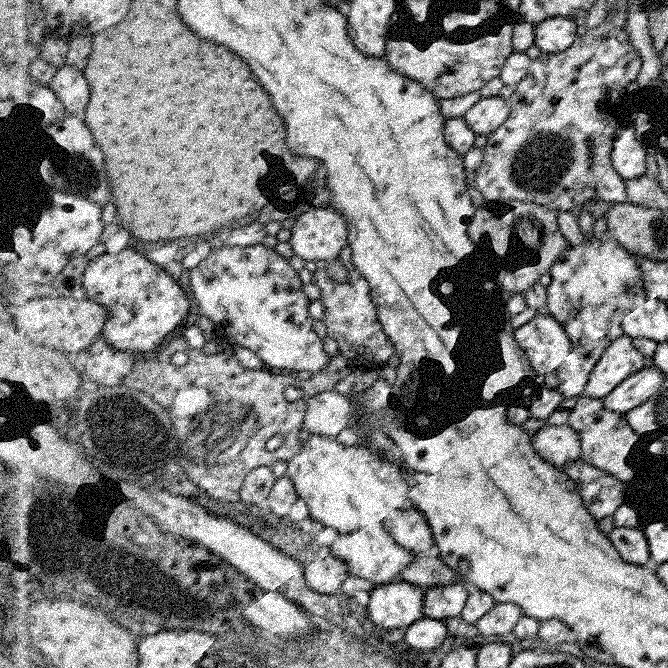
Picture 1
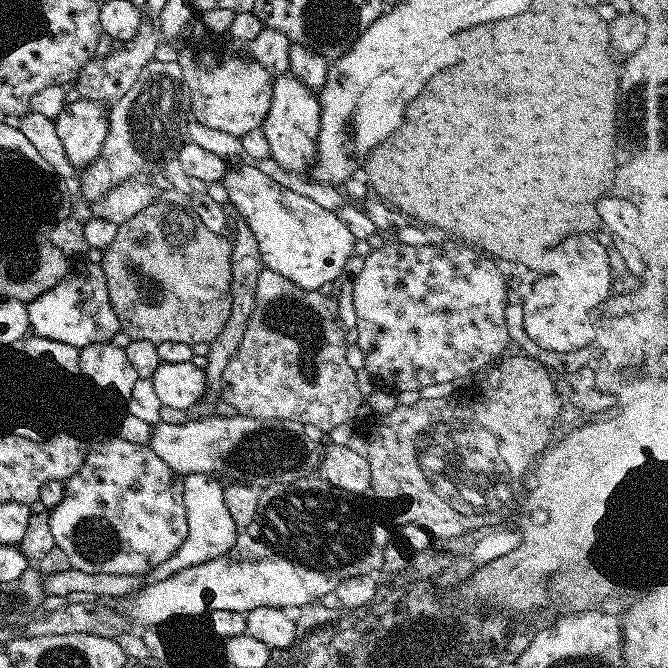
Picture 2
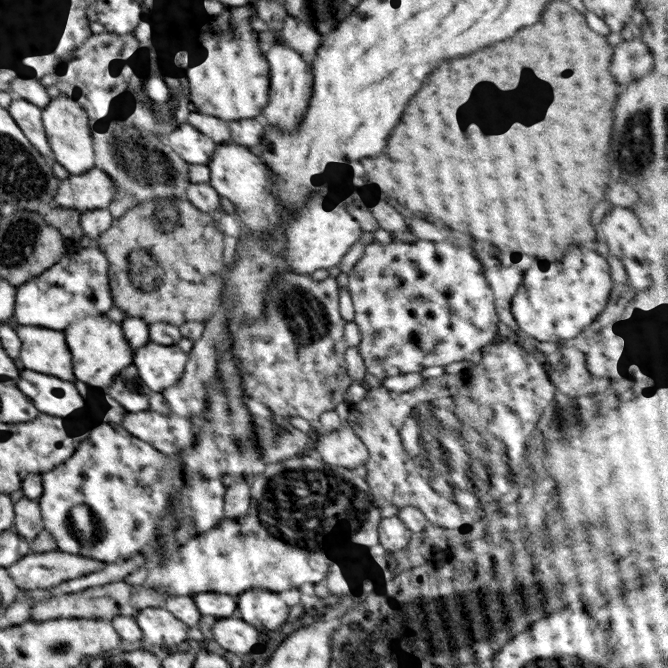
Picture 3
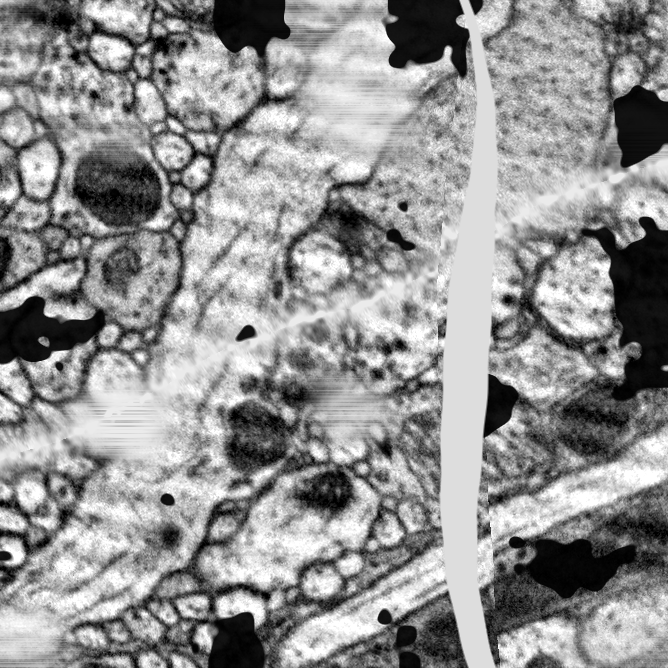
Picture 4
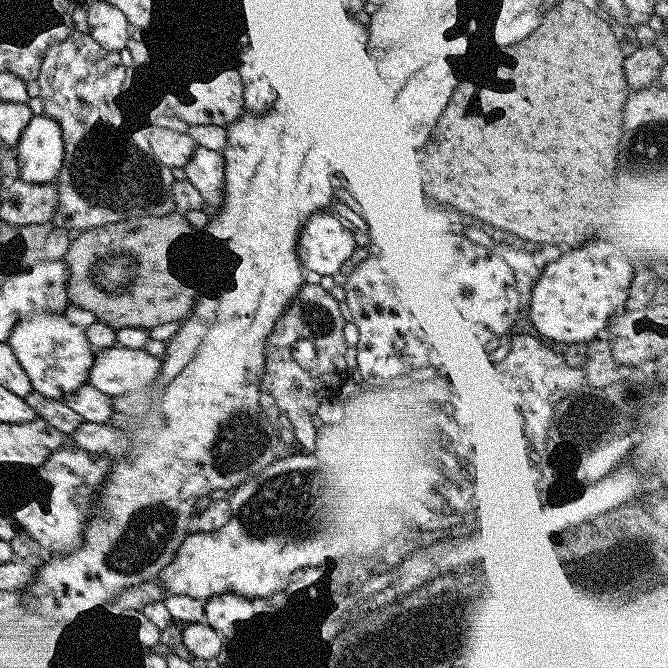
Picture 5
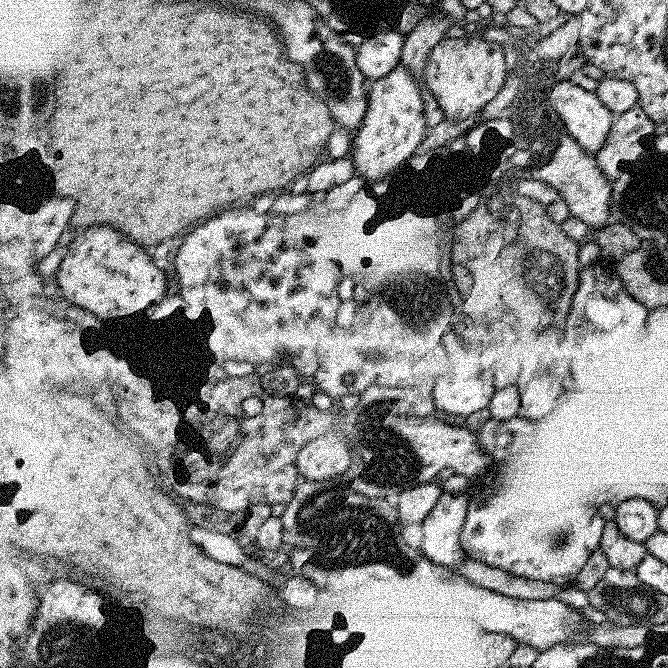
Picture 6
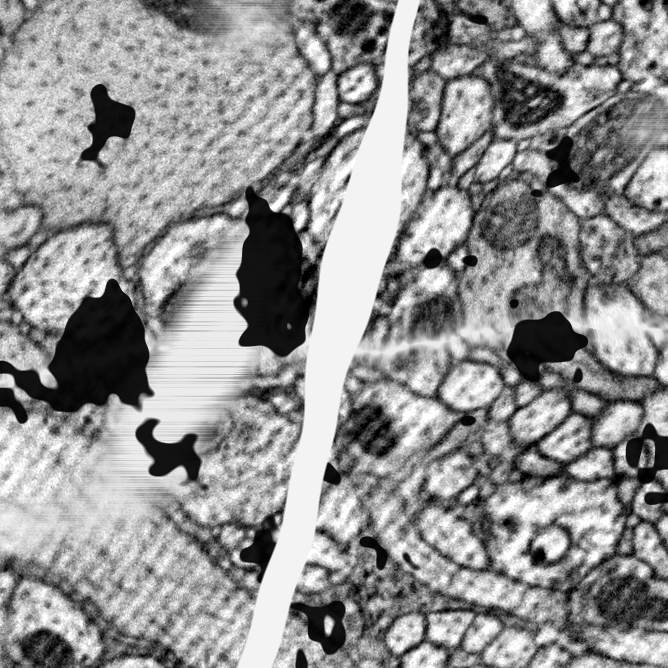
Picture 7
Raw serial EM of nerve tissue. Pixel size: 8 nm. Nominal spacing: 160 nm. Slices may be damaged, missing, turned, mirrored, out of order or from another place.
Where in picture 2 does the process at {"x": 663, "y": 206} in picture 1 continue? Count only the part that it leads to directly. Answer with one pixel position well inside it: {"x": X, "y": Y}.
{"x": 124, "y": 201}

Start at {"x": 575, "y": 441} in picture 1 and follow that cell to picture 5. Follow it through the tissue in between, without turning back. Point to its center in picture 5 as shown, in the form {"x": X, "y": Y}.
{"x": 96, "y": 438}

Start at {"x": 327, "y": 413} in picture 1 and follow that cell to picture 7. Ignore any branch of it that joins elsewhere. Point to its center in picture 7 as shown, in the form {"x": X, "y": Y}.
{"x": 339, "y": 513}

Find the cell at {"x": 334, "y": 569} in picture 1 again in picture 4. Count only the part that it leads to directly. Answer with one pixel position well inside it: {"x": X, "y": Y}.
{"x": 319, "y": 583}

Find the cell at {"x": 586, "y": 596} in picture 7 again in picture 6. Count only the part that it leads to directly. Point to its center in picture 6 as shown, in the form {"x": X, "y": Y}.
{"x": 626, "y": 601}

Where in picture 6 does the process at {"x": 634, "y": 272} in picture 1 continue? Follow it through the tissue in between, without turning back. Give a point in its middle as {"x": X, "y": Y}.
{"x": 544, "y": 383}

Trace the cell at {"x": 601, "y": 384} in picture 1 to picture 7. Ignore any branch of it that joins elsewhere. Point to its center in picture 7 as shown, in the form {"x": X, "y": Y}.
{"x": 629, "y": 349}

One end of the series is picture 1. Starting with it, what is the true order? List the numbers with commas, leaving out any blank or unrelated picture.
1, 4, 5, 3, 2, 6, 7

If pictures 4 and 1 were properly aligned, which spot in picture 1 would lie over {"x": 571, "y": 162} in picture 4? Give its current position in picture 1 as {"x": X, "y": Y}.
{"x": 119, "y": 160}

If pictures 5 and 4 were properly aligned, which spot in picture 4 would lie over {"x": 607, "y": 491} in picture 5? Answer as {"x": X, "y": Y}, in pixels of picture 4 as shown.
{"x": 613, "y": 481}

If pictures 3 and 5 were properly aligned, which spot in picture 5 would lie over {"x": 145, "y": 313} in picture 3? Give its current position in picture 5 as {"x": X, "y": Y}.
{"x": 110, "y": 325}

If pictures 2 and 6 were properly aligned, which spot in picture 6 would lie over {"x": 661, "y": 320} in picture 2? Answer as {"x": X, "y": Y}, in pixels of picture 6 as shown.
{"x": 16, "y": 317}

